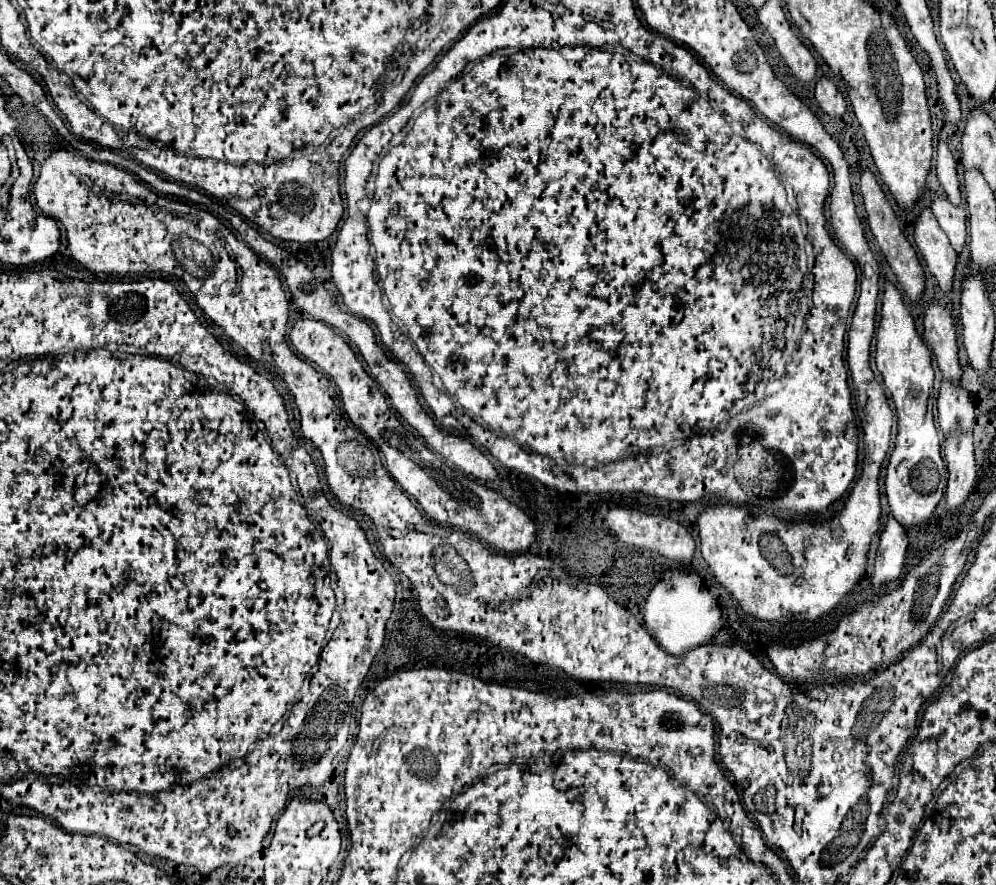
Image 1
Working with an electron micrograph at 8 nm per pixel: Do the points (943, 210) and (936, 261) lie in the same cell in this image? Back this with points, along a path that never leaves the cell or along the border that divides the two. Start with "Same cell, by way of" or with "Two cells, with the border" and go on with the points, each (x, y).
Two cells, with the border (931, 207), (932, 214), (936, 217), (940, 228), (948, 237), (952, 248), (959, 254)

